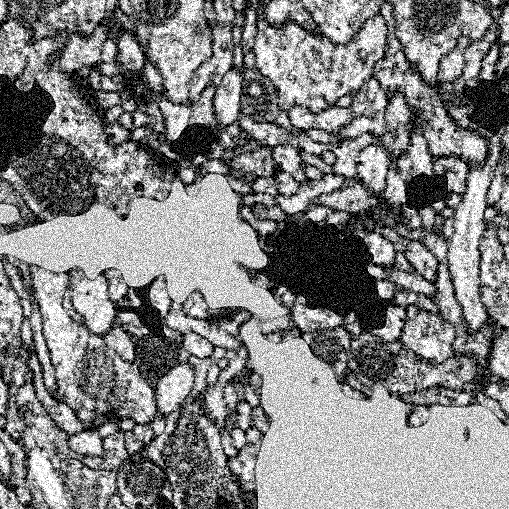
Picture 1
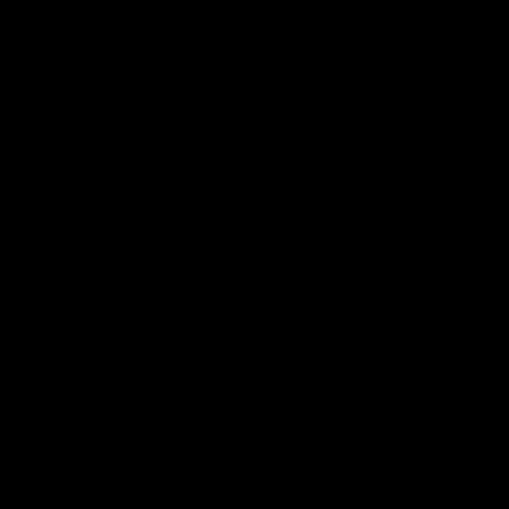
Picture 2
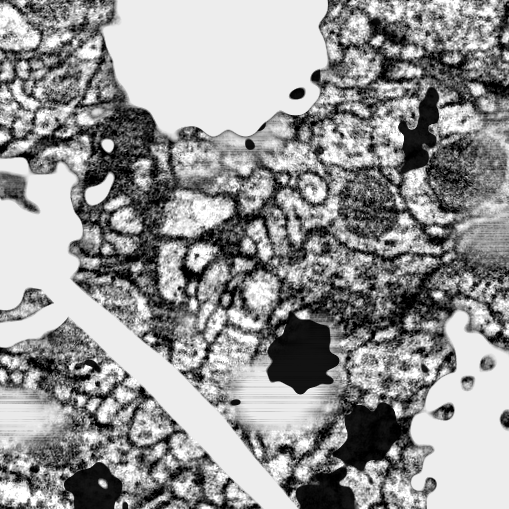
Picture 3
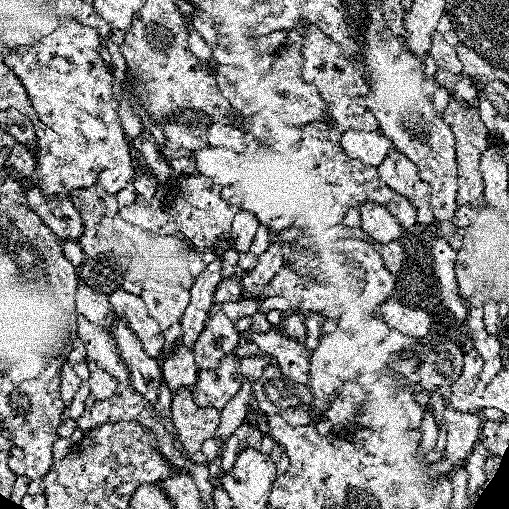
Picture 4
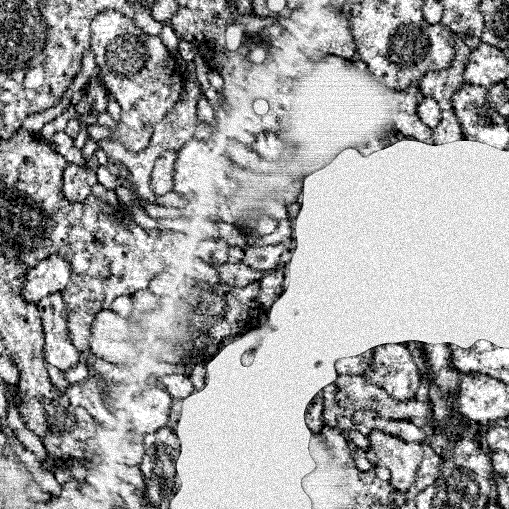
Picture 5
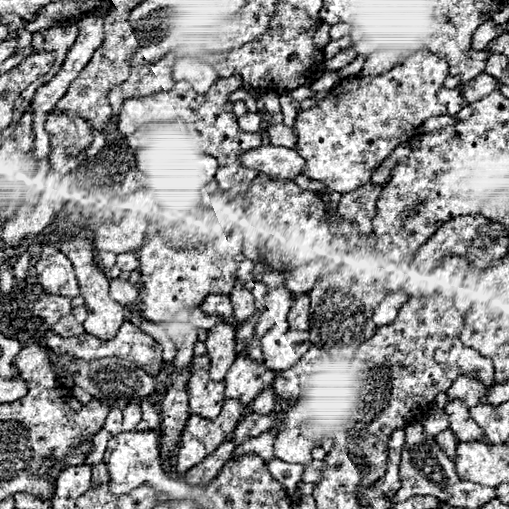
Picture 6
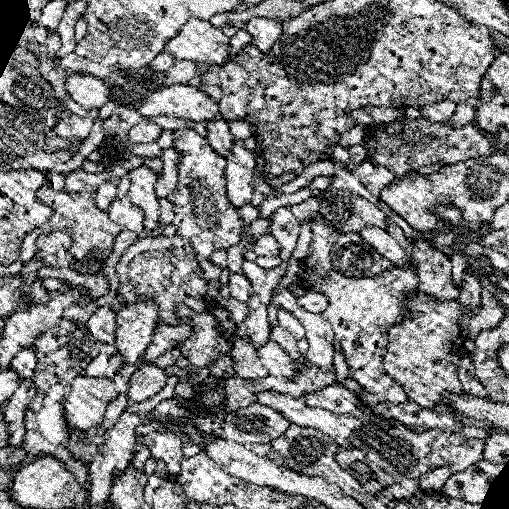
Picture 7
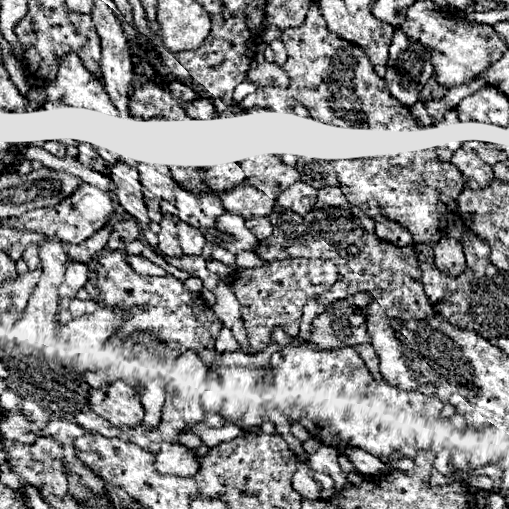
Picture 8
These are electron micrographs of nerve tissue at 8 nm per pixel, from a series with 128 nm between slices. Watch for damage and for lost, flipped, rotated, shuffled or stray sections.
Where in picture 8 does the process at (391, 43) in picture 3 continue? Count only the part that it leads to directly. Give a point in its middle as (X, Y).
(326, 460)

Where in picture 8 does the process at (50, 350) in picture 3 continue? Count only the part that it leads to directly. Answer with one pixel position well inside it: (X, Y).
(92, 207)

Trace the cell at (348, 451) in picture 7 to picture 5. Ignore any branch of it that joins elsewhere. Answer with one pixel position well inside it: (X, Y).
(429, 110)

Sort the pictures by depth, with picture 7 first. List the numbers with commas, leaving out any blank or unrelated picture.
7, 1, 5, 4, 6, 8, 3

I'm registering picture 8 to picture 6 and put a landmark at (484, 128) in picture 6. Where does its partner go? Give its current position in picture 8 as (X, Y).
(498, 415)

